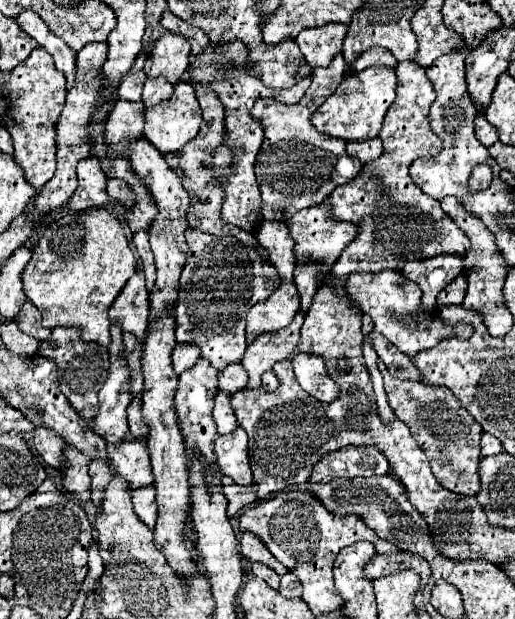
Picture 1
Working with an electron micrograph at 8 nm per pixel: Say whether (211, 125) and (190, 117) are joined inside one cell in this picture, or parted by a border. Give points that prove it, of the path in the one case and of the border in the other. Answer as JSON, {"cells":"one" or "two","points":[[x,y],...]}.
{"cells":"two","points":[[164,155],[168,152],[182,149],[182,146],[185,146],[192,138],[198,135],[203,118],[201,115],[200,98],[195,93],[195,86]]}

